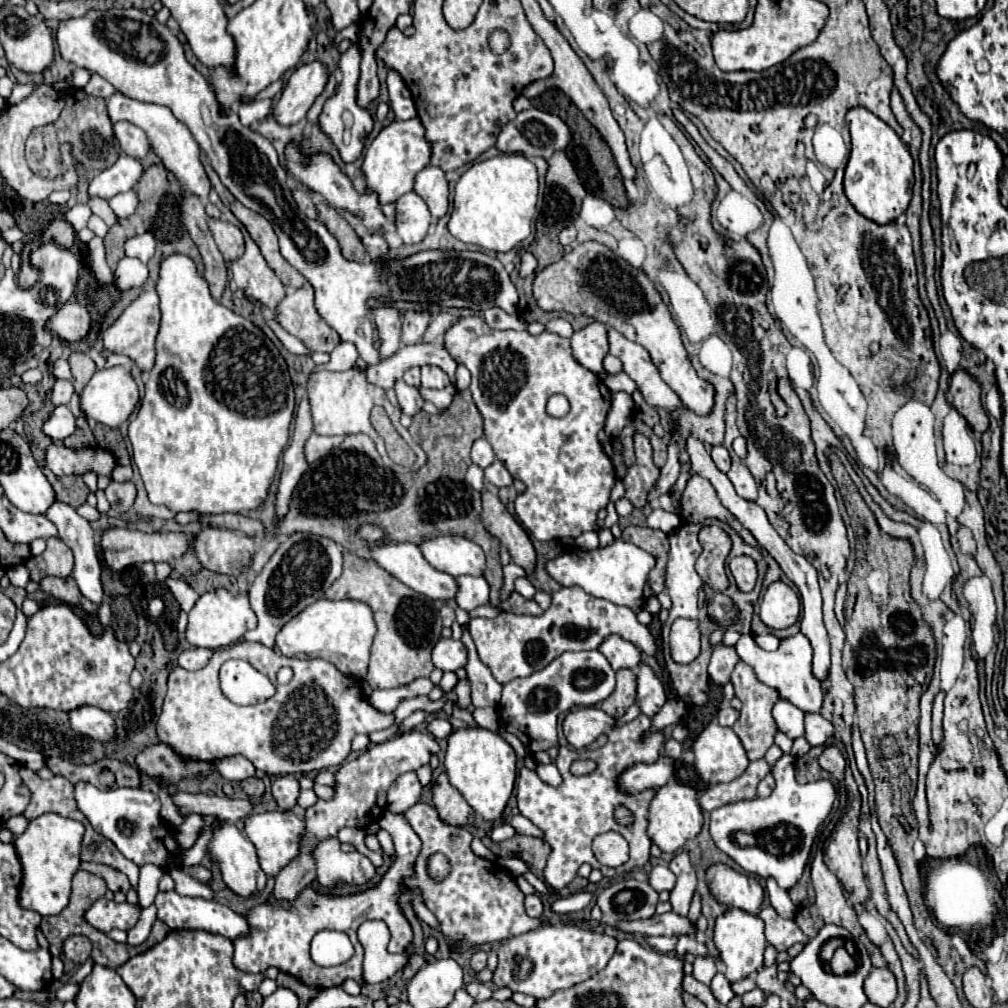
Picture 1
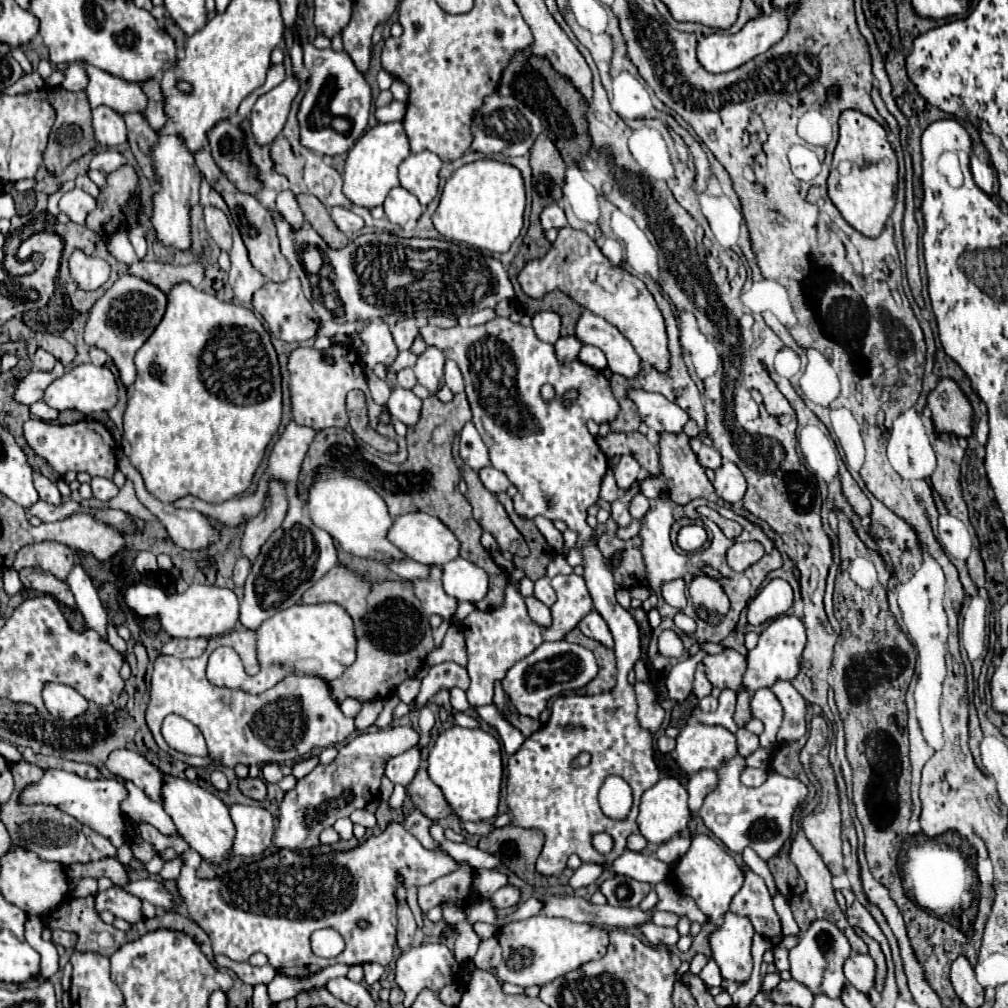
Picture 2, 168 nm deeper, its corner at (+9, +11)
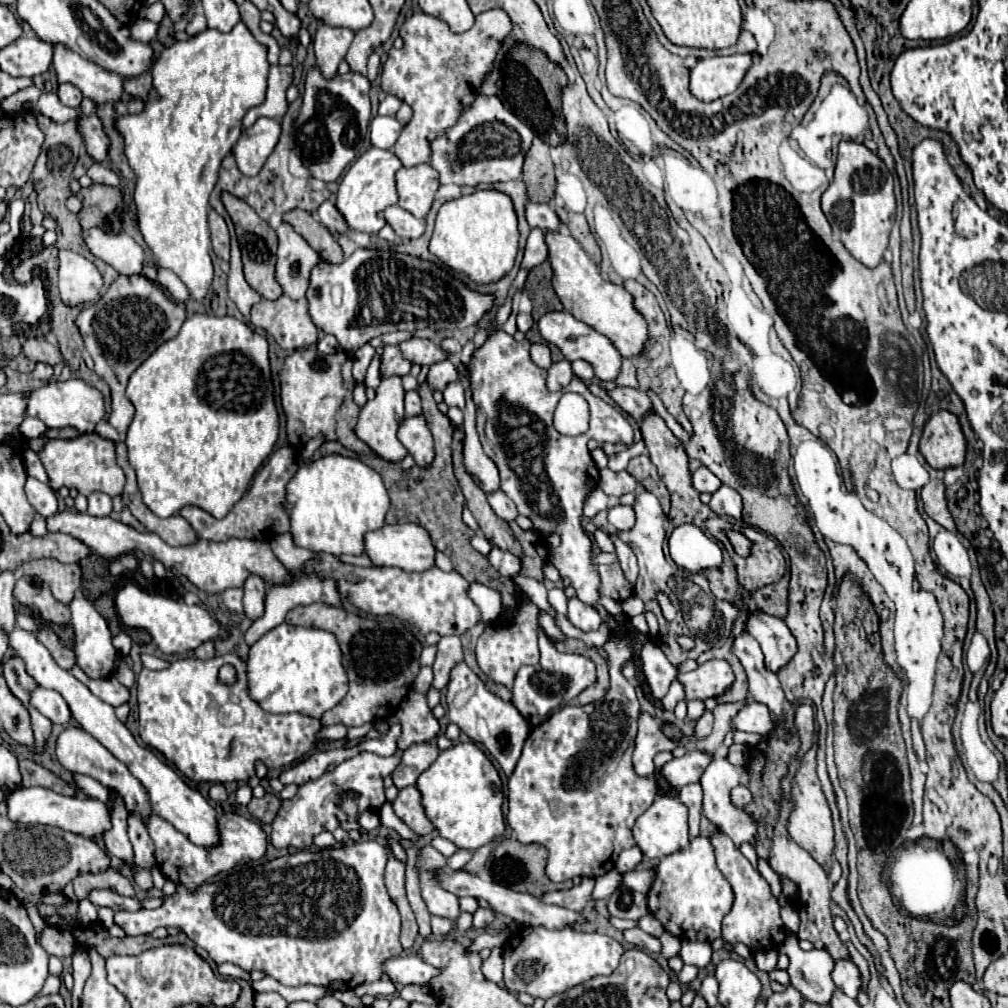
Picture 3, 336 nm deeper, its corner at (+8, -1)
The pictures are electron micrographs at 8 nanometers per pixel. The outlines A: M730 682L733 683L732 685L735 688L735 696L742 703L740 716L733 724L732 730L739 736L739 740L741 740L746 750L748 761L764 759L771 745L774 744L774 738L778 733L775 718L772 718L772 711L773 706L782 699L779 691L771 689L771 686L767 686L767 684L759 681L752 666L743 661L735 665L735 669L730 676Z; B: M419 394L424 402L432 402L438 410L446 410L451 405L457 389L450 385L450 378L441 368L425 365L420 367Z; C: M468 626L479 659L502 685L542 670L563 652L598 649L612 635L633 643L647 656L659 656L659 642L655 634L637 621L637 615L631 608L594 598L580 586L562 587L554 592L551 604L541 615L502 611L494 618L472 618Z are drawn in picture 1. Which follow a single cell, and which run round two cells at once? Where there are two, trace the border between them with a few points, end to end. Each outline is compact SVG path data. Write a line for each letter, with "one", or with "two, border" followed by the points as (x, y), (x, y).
A: one
B: two, border (420, 385), (437, 389), (447, 384), (449, 385)
C: one

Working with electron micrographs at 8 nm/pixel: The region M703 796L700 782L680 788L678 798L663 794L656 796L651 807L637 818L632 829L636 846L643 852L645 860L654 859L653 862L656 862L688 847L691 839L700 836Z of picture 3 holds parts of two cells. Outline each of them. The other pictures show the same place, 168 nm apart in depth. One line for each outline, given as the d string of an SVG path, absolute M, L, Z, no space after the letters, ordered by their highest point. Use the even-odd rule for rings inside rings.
M700 782L691 783L680 788L678 799L688 809L688 833L691 839L700 836L700 819L702 814L703 789Z
M658 794L651 807L637 818L632 833L645 860L654 859L653 862L656 862L689 846L691 838L688 833L688 809L678 798Z

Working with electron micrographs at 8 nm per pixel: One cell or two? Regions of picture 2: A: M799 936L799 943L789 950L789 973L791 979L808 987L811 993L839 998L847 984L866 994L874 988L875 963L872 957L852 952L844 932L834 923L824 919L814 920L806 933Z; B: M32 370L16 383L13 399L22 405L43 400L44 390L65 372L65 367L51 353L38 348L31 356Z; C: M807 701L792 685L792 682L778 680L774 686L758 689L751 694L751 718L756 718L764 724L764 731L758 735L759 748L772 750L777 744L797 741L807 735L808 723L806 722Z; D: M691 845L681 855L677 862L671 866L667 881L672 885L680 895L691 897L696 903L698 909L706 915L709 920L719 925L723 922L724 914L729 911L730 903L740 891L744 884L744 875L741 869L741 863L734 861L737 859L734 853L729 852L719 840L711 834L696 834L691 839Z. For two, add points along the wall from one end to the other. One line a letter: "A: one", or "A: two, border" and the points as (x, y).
A: two, border (852, 952), (845, 959), (842, 966), (847, 983)
B: two, border (57, 361), (50, 370), (33, 368)
C: two, border (769, 688), (782, 709), (781, 722), (776, 733), (777, 743)
D: one

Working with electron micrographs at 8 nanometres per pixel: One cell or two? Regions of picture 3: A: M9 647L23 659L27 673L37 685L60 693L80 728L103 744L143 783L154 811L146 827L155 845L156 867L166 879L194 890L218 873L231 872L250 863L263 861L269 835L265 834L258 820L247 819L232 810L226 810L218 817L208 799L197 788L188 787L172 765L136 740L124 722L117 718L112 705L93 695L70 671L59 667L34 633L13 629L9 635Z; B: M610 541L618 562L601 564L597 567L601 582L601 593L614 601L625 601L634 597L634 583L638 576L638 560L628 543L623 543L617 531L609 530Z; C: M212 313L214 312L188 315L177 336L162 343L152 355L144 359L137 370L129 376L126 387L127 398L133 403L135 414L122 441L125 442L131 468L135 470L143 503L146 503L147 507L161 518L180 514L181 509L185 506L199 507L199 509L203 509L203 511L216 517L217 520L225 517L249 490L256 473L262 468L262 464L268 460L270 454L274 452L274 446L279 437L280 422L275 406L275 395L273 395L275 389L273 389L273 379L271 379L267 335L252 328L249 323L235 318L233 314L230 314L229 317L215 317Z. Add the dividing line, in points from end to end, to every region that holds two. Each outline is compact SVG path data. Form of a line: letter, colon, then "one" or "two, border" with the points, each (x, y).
A: two, border (154, 814), (164, 818), (194, 844), (205, 848), (214, 846), (220, 840), (218, 817)
B: two, border (619, 562), (622, 572), (633, 584)
C: one

